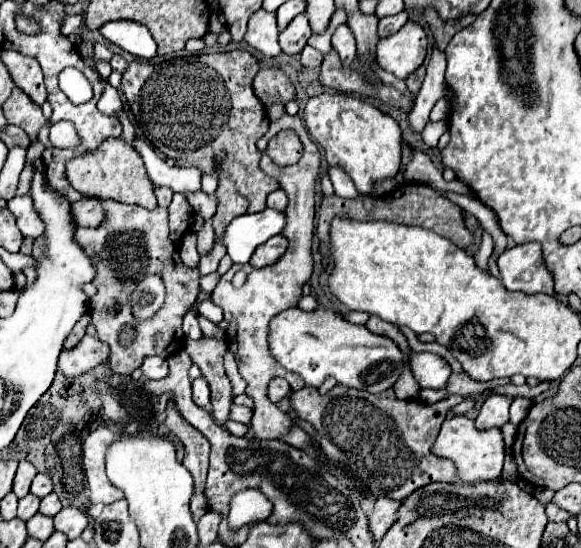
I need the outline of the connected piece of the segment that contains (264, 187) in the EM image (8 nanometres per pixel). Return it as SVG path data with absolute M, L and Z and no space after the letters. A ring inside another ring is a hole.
M235 49L227 53L203 53L195 57L177 57L171 61L157 63L157 65L133 61L129 63L121 79L121 89L135 115L135 121L145 133L145 137L155 145L155 149L163 157L173 157L177 161L177 167L195 167L203 175L217 175L219 179L219 187L215 191L219 205L217 205L217 213L213 215L215 243L207 255L200 257L201 277L215 272L221 257L225 255L225 247L219 239L223 237L223 231L227 229L227 225L239 215L263 211L267 195L281 187L279 181L275 181L273 177L265 175L259 169L261 153L255 143L267 133L269 117L267 117L265 105L253 93L251 83L257 71L259 71L257 59L245 49Z

